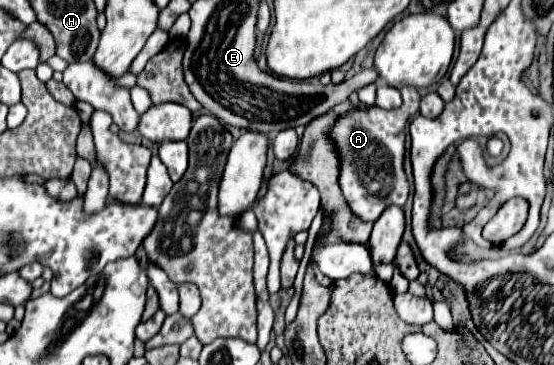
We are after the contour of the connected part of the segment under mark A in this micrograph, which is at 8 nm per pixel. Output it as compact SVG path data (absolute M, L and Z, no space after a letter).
M412 86L401 88L404 104L398 110L382 110L370 106L368 110L348 110L342 114L342 124L334 128L338 152L342 156L340 186L352 212L366 222L376 222L388 206L404 206L408 198L408 178L404 172L404 140L408 118L418 112L420 92Z

